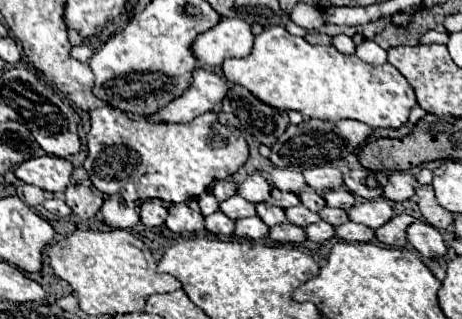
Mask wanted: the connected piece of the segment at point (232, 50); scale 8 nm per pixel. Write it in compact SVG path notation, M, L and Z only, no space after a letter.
M223 17L213 29L201 33L193 43L193 55L201 65L219 67L227 57L247 57L253 49L253 31L239 17Z

